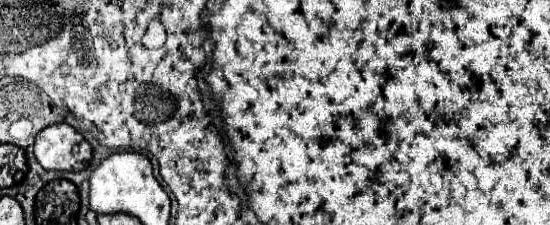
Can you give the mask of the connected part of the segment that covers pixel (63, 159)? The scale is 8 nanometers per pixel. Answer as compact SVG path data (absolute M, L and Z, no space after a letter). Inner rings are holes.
M68 124L44 128L34 142L34 156L44 170L84 170L90 164L90 144Z

